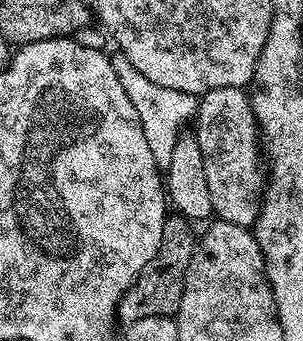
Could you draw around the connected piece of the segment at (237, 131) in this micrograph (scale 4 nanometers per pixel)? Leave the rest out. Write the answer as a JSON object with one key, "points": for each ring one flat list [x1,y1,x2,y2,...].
{"points":[[233,87,204,93,199,97,199,111,194,121,193,132,197,143,201,143,201,159,205,159,205,180,209,182,214,216,221,221,254,226,265,188,265,165,261,160,259,122,251,110,250,96,243,89]]}

